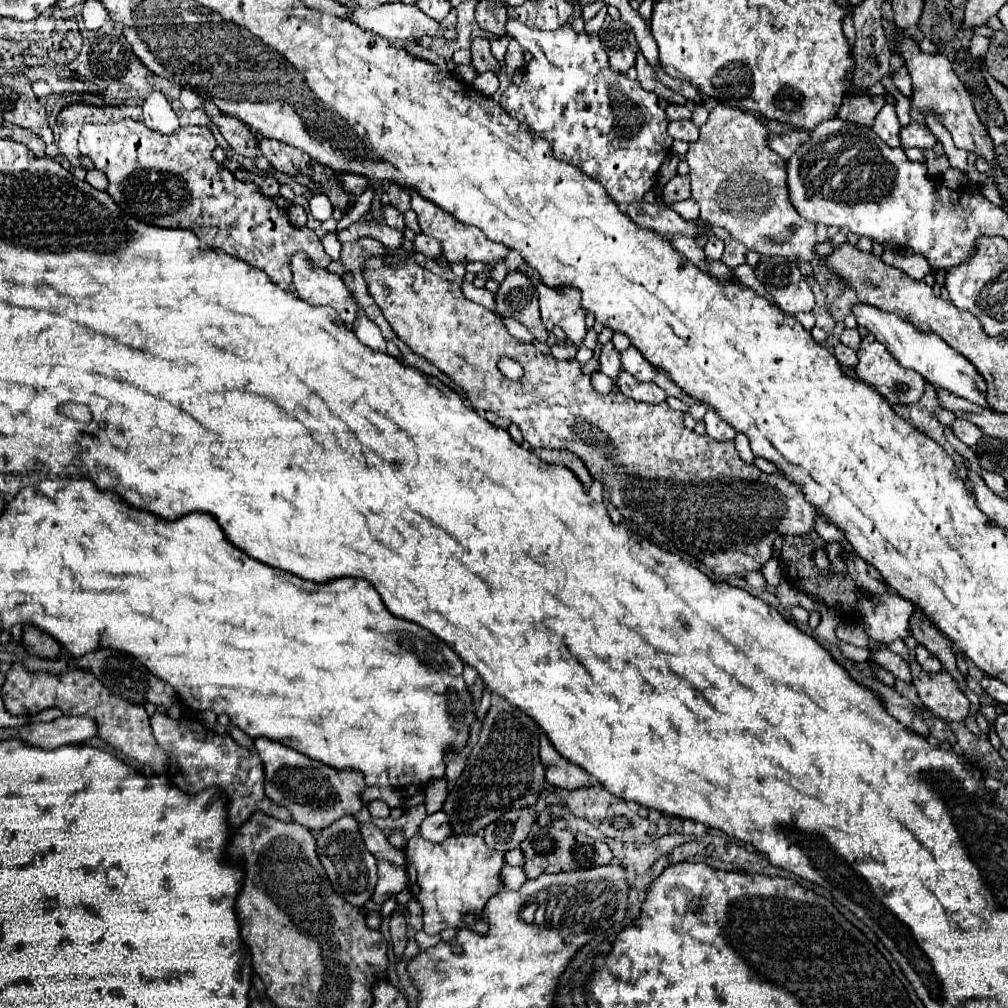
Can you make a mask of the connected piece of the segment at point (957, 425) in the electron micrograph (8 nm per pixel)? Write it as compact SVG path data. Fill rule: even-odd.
M957 419L957 421L953 423L953 431L955 431L955 435L957 435L965 445L977 445L979 441L985 439L983 429L977 427L977 425L971 423L971 421Z

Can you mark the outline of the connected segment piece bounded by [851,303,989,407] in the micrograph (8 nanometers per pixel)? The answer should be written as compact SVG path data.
M865 303L853 305L851 313L855 315L859 325L867 327L875 335L875 339L887 347L887 351L899 361L901 367L921 373L929 383L939 385L941 389L955 393L957 397L963 397L979 407L989 405L987 403L987 385L985 385L983 375L979 375L975 365L971 365L967 359L963 359L963 355L959 355L957 351L947 347L943 343L943 339L939 339L935 333L931 333L931 331L925 333L925 331L913 327L911 323L895 317L893 313L881 311L879 307L865 305Z

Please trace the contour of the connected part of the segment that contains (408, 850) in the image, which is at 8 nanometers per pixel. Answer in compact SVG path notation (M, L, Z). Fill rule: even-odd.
M413 835L405 845L405 857L407 857L407 877L409 877L409 891L411 895L421 903L423 907L423 931L429 935L437 935L447 927L463 927L463 915L465 913L481 913L487 899L501 891L499 871L503 867L503 853L487 847L481 835L449 835L443 843L431 843L425 841L419 835Z

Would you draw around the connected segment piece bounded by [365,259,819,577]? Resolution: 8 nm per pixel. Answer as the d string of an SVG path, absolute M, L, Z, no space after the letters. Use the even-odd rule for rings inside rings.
M371 259L365 263L365 281L397 337L407 343L413 353L447 373L467 393L475 409L493 411L499 417L511 419L533 449L567 449L581 457L591 477L603 483L605 497L619 509L625 523L665 551L693 555L717 575L745 577L749 571L759 573L773 557L771 549L777 535L807 535L815 529L815 519L819 515L815 505L811 505L801 487L789 481L781 471L771 475L763 473L739 457L733 441L715 441L713 437L697 435L687 429L683 425L685 413L671 409L667 401L637 403L623 393L597 393L591 385L591 377L583 373L577 359L559 361L553 355L543 355L535 345L515 339L497 313L465 299L457 283L423 269L413 259L393 263ZM503 357L521 363L525 373L519 381L509 381L499 371L499 361Z

